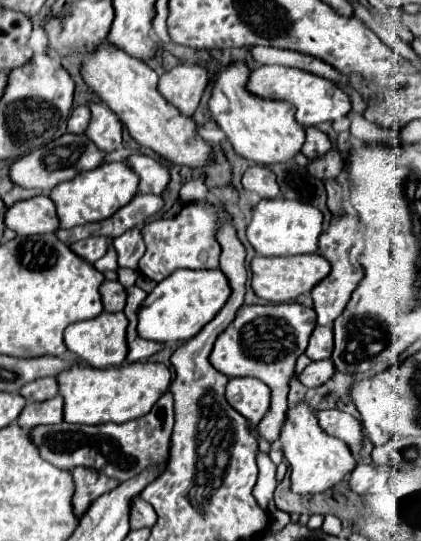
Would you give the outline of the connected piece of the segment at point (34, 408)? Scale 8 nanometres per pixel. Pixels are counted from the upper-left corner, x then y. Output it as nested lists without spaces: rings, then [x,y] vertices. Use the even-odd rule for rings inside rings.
[[[54,397],[42,403],[26,403],[16,423],[22,429],[32,429],[40,425],[54,425],[62,423],[62,397]]]

